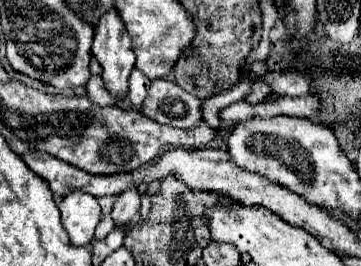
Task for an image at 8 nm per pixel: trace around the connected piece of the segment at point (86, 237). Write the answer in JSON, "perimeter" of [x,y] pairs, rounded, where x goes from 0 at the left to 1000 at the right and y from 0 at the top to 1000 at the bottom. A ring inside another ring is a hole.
{"perimeter":[[[197,718],[163,771],[169,838],[208,929],[241,929],[258,906],[269,838],[280,831],[280,778],[258,733],[235,718]]]}

